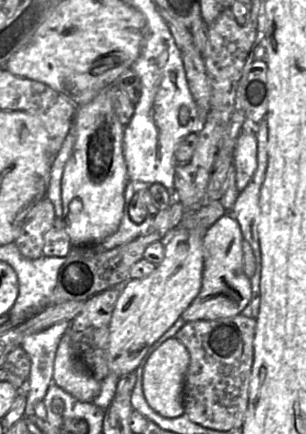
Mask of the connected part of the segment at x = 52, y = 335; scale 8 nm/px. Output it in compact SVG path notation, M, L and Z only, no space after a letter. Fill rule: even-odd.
M62 321L38 333L27 336L21 342L21 347L31 360L25 393L27 402L24 416L34 415L35 405L43 401L49 386L53 382L54 359L63 335L69 330L71 322Z

